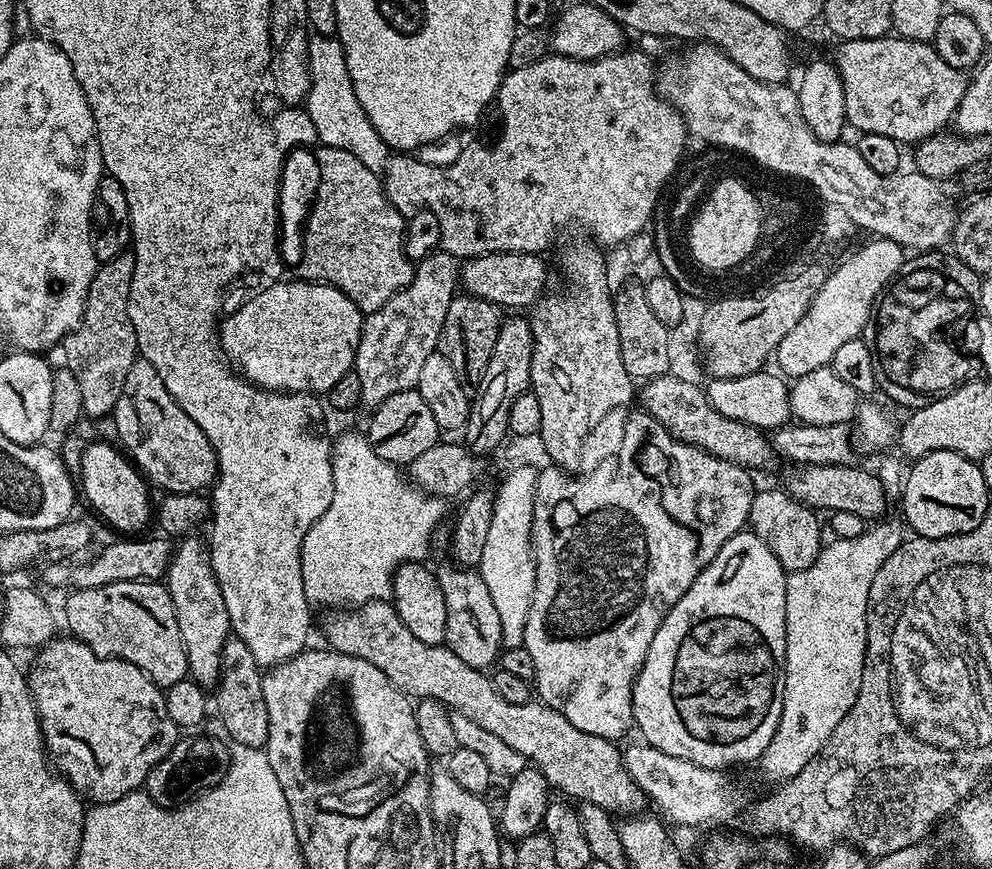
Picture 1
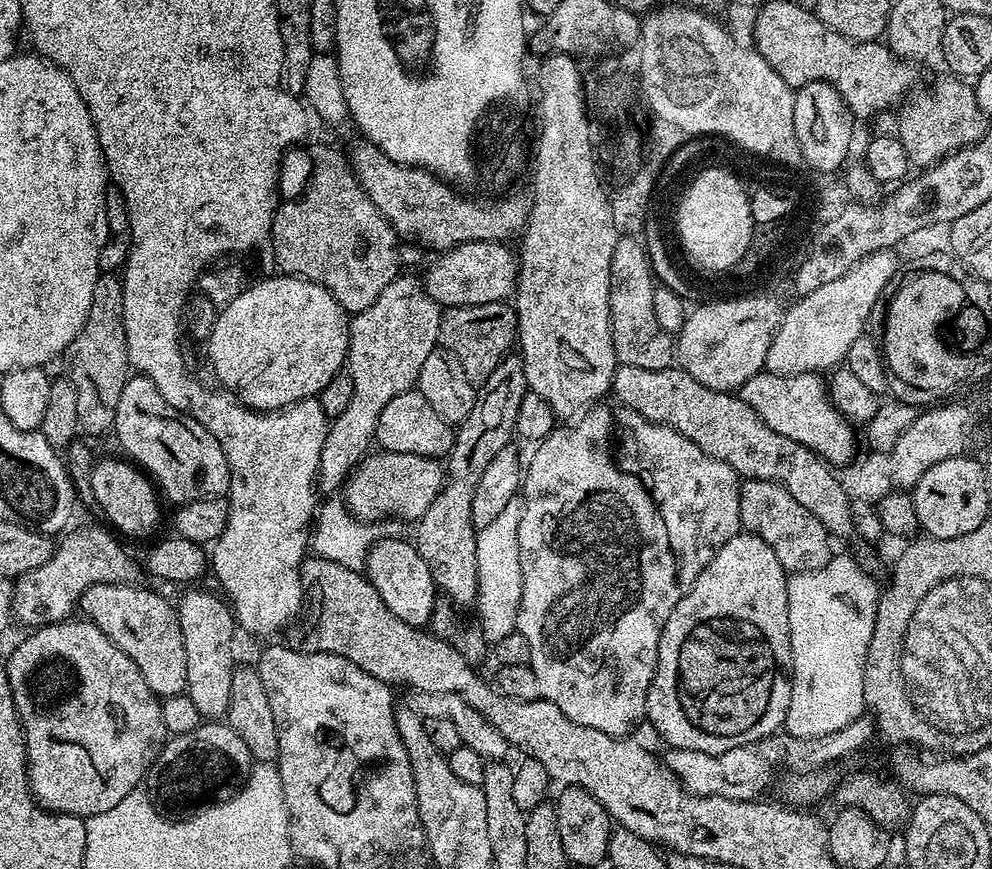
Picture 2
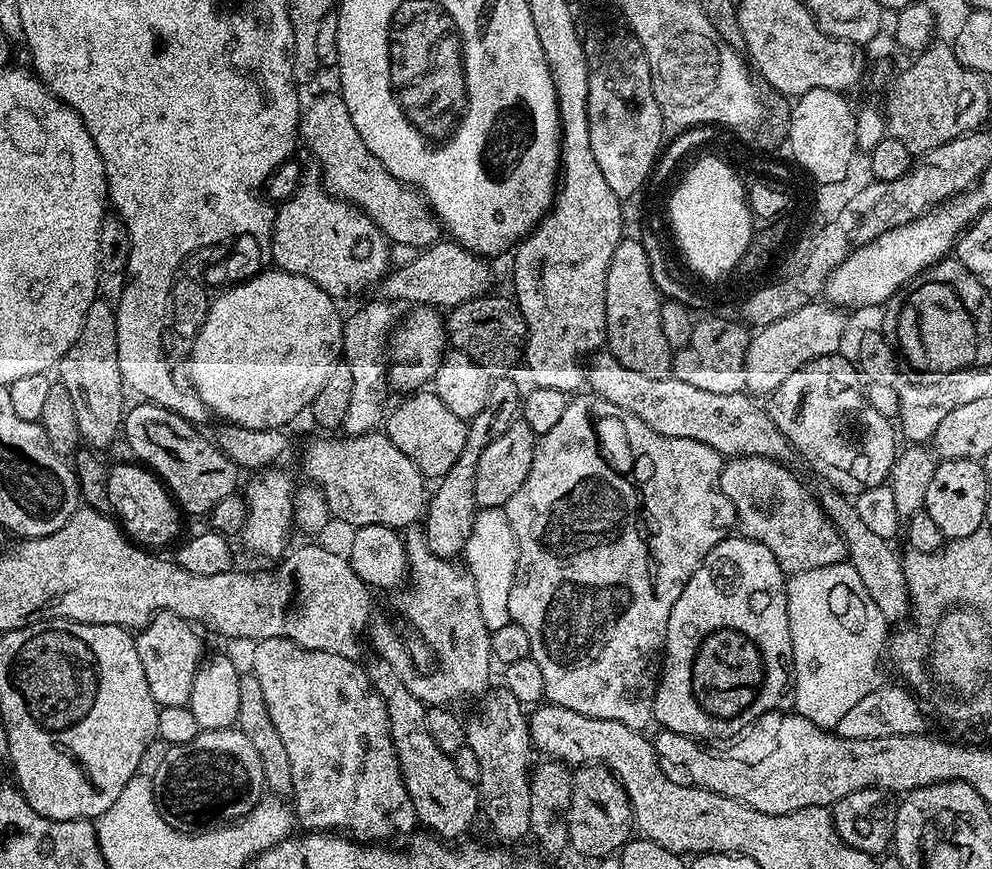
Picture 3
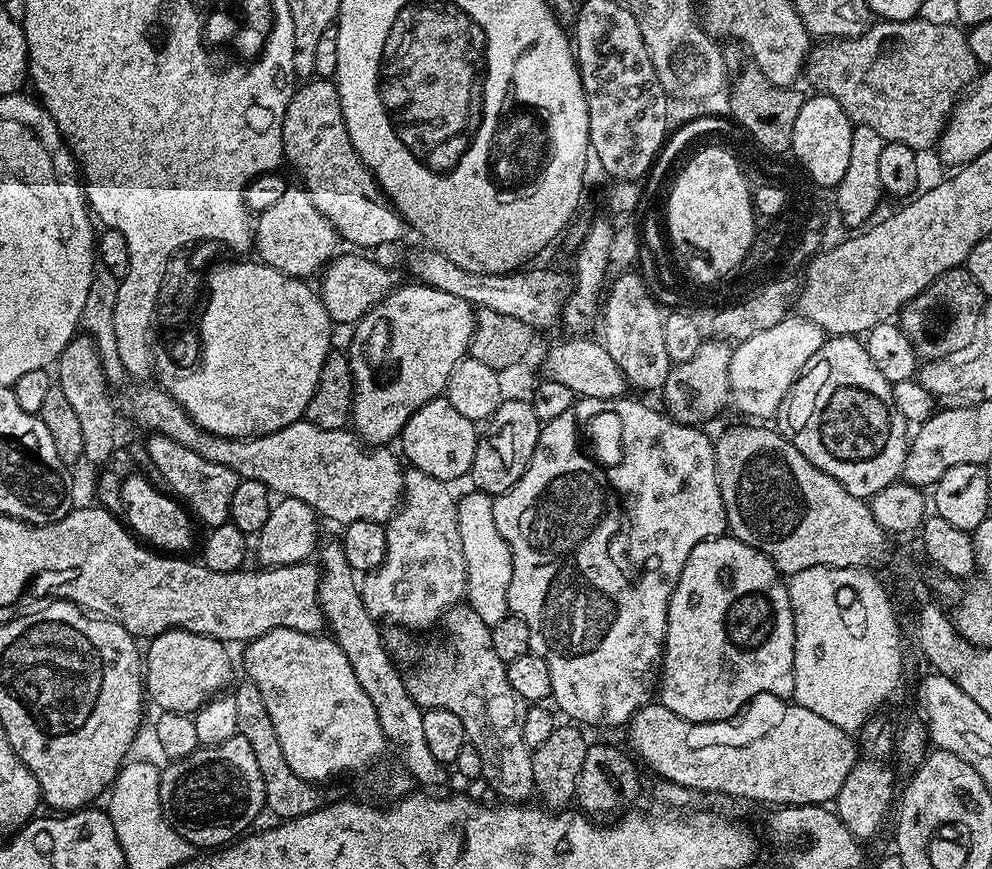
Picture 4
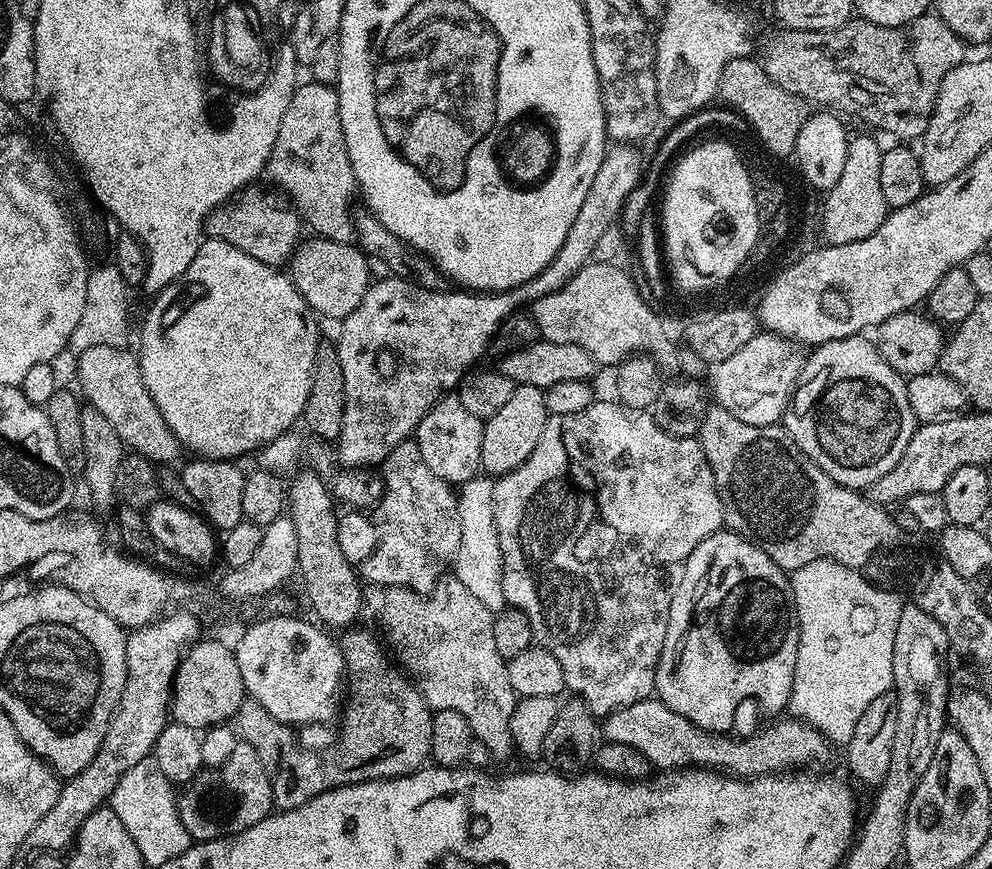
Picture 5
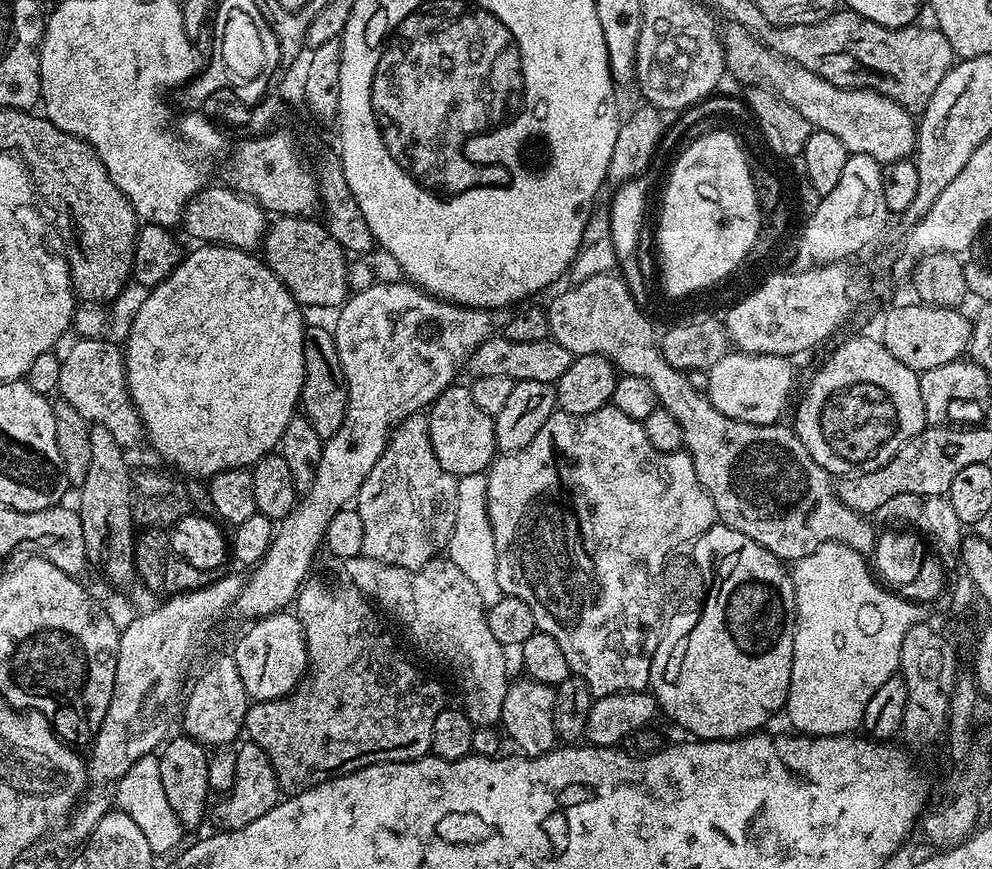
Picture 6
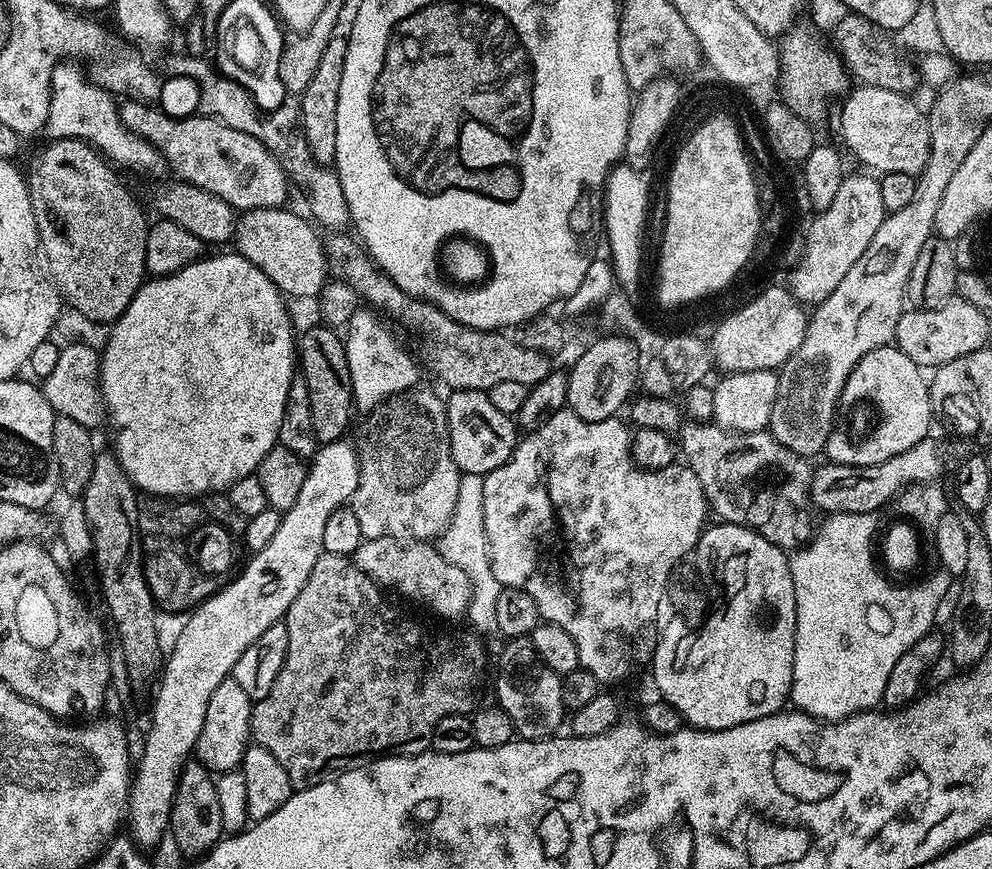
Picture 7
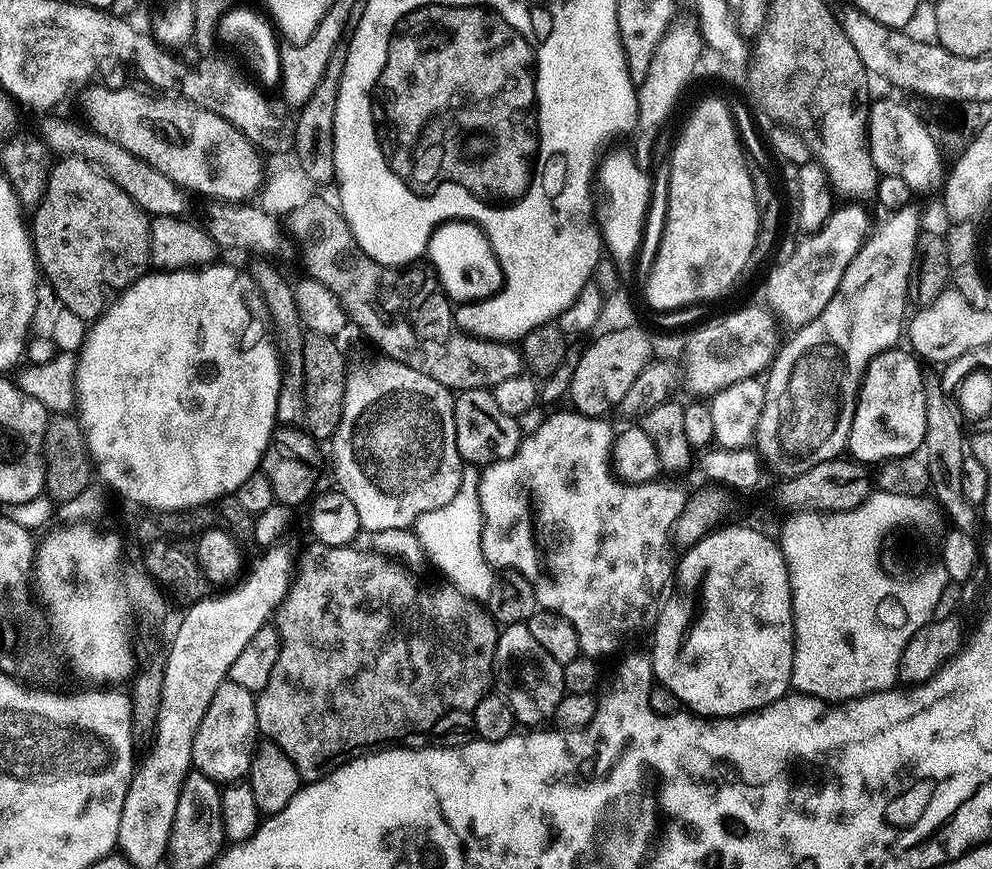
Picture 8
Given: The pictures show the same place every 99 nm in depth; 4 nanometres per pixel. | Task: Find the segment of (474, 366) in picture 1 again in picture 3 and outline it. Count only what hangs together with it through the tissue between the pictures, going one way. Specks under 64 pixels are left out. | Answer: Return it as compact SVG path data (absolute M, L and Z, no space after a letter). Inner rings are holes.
M492 295L476 296L451 309L446 316L446 336L455 351L465 352L489 373L500 374L503 368L521 363L524 343L528 340L528 327L515 299Z

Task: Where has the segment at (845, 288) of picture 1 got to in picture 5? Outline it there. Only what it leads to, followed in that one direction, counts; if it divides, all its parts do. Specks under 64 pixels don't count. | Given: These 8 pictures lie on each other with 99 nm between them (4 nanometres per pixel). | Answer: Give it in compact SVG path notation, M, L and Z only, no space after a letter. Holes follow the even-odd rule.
M757 331L756 336L742 346L742 350L734 350L730 358L711 369L711 395L713 392L715 403L734 414L738 422L746 422L750 426L779 425L801 379L805 359L805 349L796 341L775 336L773 332Z

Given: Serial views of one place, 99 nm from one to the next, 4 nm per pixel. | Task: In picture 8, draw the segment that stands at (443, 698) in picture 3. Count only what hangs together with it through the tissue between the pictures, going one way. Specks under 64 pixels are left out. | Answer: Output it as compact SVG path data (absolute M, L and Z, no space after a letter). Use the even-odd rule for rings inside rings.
M356 360L347 365L348 377L346 378L346 394L342 406L342 422L338 422L338 430L332 436L332 468L336 471L335 487L354 502L354 510L358 510L358 522L365 533L371 534L378 530L398 530L399 528L411 529L419 516L430 510L438 510L438 506L446 506L454 494L458 494L462 461L458 454L458 442L454 434L454 406L456 396L452 389L442 386L442 382L434 382L426 374L414 370L400 360Z

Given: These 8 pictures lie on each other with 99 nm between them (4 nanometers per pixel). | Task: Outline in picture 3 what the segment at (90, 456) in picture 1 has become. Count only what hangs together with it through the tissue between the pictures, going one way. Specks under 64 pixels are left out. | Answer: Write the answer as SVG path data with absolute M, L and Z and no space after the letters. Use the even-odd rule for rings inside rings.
M139 463L112 464L108 469L110 506L129 540L148 550L160 550L180 532L181 509L155 472Z

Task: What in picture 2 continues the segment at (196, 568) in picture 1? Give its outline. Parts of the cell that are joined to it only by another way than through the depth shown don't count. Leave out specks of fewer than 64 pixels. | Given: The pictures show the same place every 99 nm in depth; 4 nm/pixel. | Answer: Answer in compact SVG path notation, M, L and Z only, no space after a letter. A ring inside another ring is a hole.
M200 586L181 591L184 593L180 596L180 604L178 600L175 605L182 630L182 646L186 646L186 695L194 706L198 706L201 718L216 722L228 715L230 682L234 671L232 639L238 633L238 625L231 607L219 595L216 597L214 593L196 587Z

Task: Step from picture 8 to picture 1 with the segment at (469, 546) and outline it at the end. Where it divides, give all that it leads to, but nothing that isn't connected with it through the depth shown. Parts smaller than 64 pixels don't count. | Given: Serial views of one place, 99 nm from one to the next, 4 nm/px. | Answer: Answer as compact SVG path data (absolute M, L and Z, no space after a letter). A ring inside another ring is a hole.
M520 464L494 492L494 512L490 518L490 535L486 550L482 550L480 577L494 598L498 619L502 621L504 648L518 648L524 642L524 627L530 614L532 591L536 581L536 559L532 556L532 515L536 493L537 469Z

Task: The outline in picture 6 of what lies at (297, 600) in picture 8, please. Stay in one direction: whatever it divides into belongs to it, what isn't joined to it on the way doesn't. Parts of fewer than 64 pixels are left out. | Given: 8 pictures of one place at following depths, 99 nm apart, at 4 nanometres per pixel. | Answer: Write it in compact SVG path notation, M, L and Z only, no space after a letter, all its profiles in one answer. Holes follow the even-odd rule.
M305 583L296 594L294 614L300 619L304 637L308 643L308 674L301 680L298 687L281 700L258 700L249 703L248 713L244 719L244 732L251 743L264 751L266 758L270 758L270 766L274 766L274 774L280 783L281 793L288 796L299 796L301 792L318 787L335 776L348 776L352 772L362 770L371 764L405 764L408 760L421 760L432 751L432 735L434 734L434 718L438 718L442 701L424 684L416 684L416 672L410 661L404 657L402 649L396 645L396 640L384 629L379 620L377 609L364 597L357 588L327 588L324 584Z

